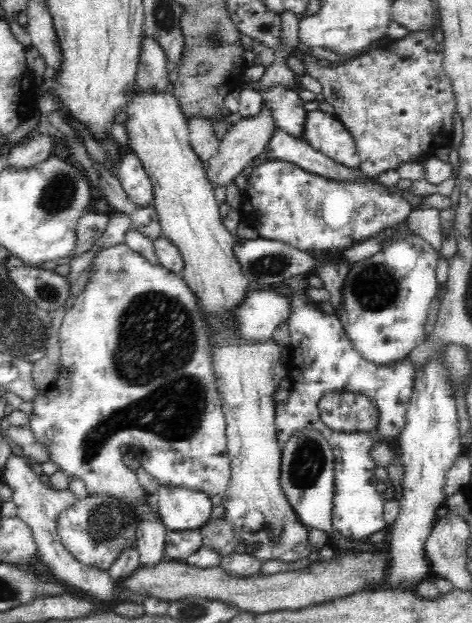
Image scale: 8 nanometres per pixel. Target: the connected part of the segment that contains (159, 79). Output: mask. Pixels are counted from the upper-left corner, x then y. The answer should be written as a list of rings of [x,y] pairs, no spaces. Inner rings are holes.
[[[144,36],[139,56],[136,83],[139,90],[165,90],[169,83],[166,55],[157,41]]]

